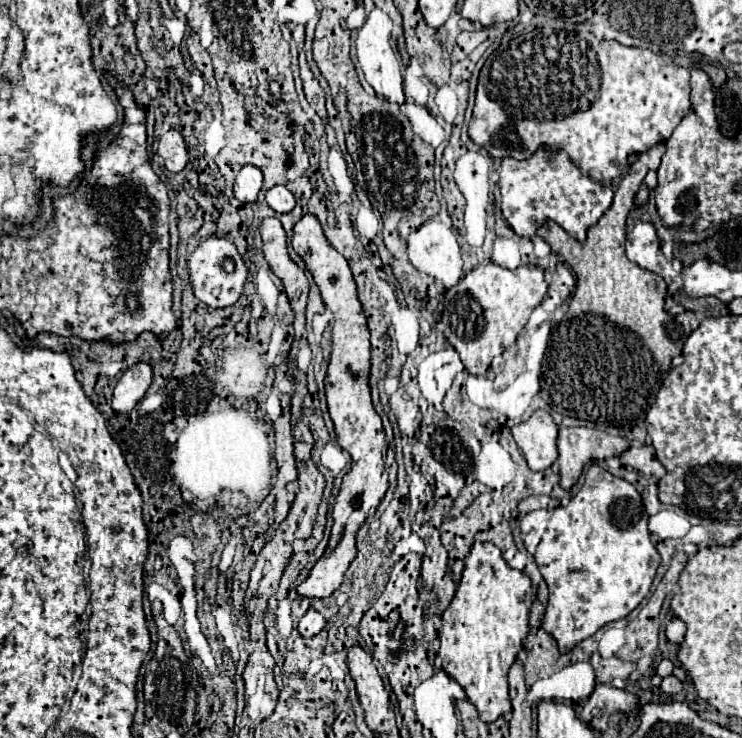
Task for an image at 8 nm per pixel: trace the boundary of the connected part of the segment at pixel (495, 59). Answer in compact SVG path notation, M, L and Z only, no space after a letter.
M536 28L528 34L522 34L512 38L508 42L506 48L498 48L494 50L488 60L484 62L482 70L480 70L480 78L478 78L478 90L476 90L476 106L474 106L474 114L468 126L468 136L474 140L474 144L482 146L488 150L488 154L492 158L506 158L506 156L514 156L516 160L524 160L530 158L540 144L548 144L552 148L564 148L566 154L570 156L570 160L590 178L598 180L598 182L612 182L618 180L624 174L626 168L626 156L632 152L646 152L648 148L652 148L658 142L664 142L666 138L670 138L670 134L674 132L674 128L680 124L680 120L690 112L690 72L678 64L674 64L668 56L664 54L656 54L652 50L644 50L644 48L628 48L618 44L616 40L596 40L596 36L592 32L584 32L584 30L548 30L548 28Z

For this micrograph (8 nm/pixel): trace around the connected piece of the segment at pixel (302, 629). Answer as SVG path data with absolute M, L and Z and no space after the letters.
M310 608L310 610L300 618L298 632L300 632L302 636L306 636L306 638L312 638L312 636L316 636L316 634L324 628L324 624L326 624L326 618L324 618L320 612L316 612L316 610Z

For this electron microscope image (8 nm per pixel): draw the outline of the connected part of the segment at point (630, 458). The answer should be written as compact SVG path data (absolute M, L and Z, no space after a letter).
M640 446L640 448L628 448L626 452L620 454L620 462L624 466L632 466L634 470L642 472L646 478L650 476L656 476L656 478L662 478L666 474L664 466L658 462L656 458L656 452L652 446Z

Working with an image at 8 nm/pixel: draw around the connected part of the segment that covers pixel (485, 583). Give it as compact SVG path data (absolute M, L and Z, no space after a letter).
M476 542L464 564L458 592L442 614L444 630L440 632L438 652L442 656L442 668L464 688L480 718L494 722L512 710L508 698L508 670L530 632L530 578L520 570L512 570L500 550L490 542Z

